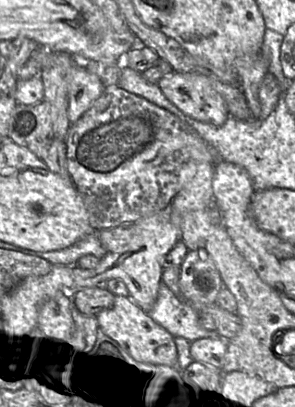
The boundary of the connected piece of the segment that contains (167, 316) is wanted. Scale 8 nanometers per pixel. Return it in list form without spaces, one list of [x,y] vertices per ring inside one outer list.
[[[159,286],[153,308],[147,313],[158,325],[173,338],[184,338],[192,342],[207,337],[218,336],[215,331],[200,327],[200,314],[189,303],[177,298],[166,286]]]

